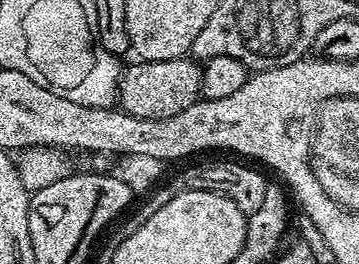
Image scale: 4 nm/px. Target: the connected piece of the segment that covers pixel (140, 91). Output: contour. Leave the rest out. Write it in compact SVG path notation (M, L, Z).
M189 56L136 62L122 71L117 86L120 111L144 120L166 120L191 106L201 96L202 65Z

